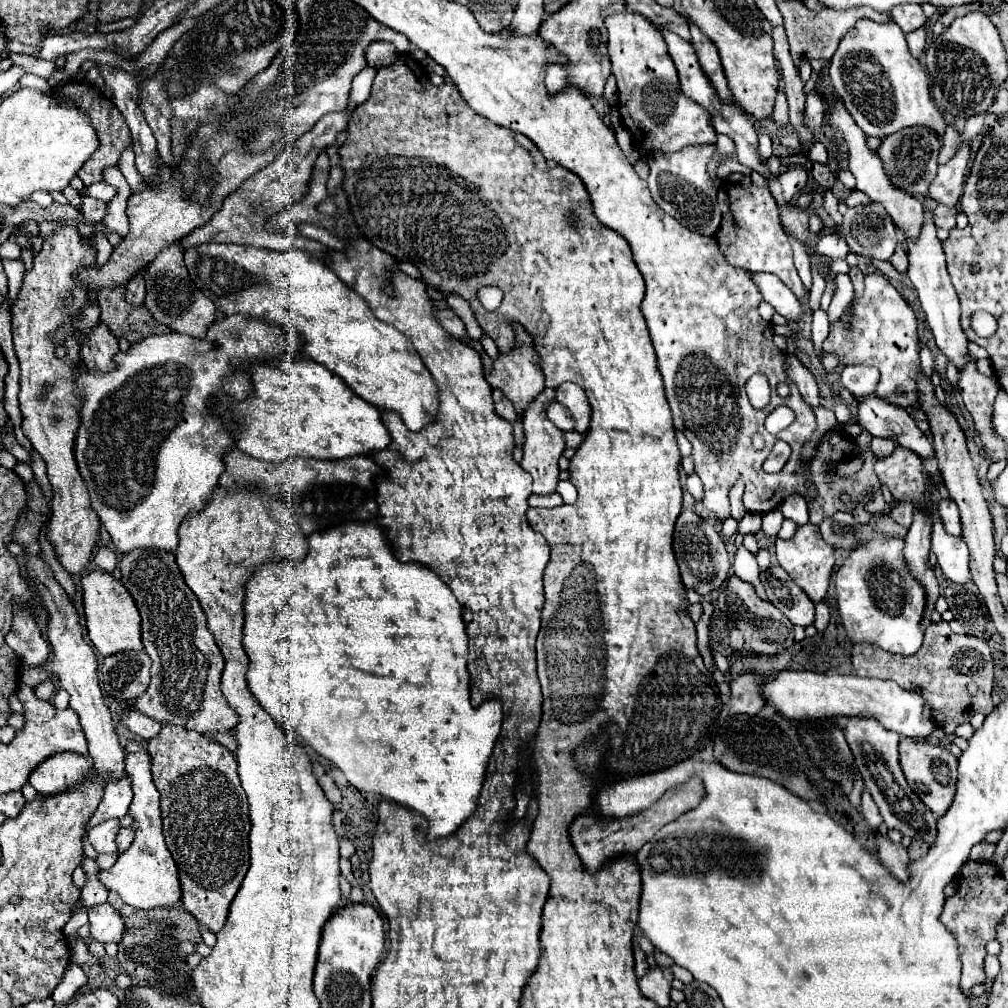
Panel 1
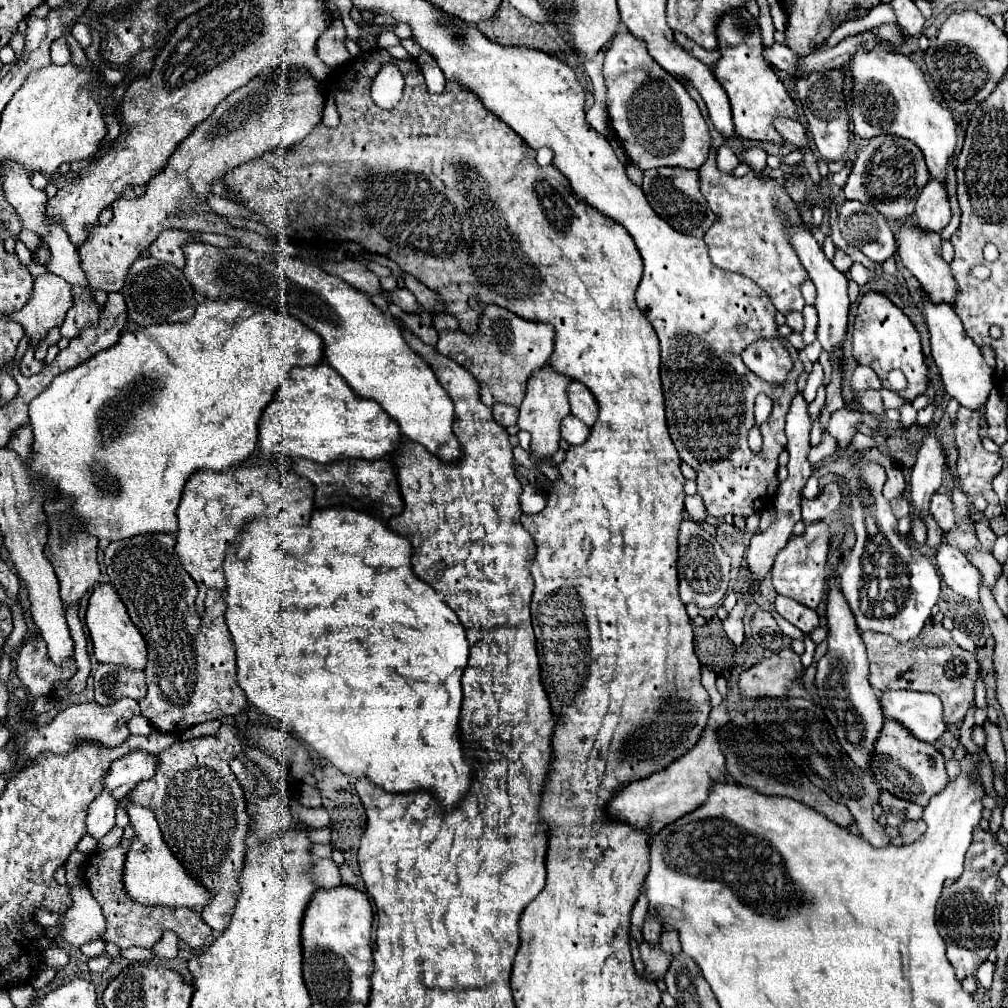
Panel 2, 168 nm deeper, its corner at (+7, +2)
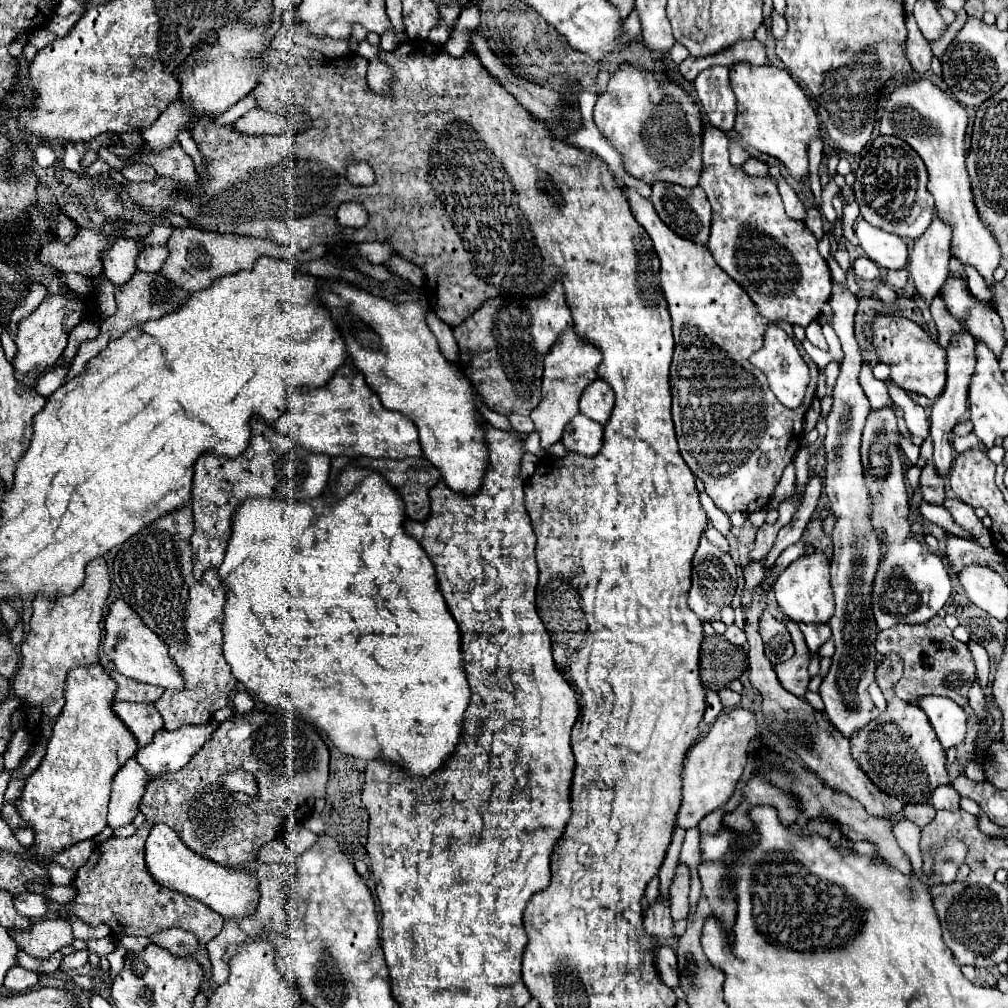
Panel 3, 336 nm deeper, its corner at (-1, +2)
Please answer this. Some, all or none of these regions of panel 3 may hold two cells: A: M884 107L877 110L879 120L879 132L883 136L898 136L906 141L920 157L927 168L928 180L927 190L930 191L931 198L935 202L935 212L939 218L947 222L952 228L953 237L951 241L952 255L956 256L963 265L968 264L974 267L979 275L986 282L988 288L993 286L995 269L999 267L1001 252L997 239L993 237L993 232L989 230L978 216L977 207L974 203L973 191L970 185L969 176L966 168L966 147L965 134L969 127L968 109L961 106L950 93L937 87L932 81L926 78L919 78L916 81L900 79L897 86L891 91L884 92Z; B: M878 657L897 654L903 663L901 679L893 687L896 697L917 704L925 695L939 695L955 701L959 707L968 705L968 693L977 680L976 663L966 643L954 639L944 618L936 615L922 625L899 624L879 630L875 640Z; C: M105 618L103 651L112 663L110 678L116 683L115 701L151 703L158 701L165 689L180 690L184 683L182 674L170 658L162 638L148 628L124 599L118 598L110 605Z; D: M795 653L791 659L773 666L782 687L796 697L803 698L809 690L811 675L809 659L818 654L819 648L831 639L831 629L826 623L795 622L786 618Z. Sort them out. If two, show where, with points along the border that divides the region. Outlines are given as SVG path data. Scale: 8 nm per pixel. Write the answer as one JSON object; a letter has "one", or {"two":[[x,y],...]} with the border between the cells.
{"A":"one","B":"one","C":{"two":[[113,670],[142,682],[157,684],[164,689]]},"D":{"two":[[797,622],[796,624],[803,634],[807,648],[811,653]]}}

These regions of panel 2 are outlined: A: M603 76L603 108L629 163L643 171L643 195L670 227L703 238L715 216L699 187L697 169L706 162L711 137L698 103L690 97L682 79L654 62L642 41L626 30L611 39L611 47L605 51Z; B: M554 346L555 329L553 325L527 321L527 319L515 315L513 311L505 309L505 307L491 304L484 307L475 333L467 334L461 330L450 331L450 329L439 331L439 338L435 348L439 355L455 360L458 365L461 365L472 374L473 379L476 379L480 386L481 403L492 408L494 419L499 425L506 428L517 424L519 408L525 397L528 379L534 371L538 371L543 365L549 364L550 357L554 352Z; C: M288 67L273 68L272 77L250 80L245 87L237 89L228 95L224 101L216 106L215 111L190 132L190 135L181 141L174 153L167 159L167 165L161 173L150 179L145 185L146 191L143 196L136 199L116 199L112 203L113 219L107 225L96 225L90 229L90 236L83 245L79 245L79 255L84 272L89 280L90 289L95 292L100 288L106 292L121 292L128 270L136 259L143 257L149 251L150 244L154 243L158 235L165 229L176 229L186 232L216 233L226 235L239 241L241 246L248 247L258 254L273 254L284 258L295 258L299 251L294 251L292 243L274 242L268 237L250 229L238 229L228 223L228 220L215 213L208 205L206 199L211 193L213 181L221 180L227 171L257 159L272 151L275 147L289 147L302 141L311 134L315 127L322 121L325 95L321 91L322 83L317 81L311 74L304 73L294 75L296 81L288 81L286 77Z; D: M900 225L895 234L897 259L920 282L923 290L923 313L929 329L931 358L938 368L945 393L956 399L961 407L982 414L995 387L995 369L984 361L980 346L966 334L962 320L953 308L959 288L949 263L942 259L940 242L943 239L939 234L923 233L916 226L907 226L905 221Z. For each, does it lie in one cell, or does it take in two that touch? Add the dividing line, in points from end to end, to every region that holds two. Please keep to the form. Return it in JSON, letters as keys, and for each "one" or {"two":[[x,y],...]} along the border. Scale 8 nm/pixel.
{"A":{"two":[[696,170],[682,169],[679,166],[657,166],[643,171]]},"B":{"two":[[491,407],[495,403],[503,402],[518,408]]},"C":"one","D":{"two":[[924,291],[931,302],[947,303],[952,306]]}}

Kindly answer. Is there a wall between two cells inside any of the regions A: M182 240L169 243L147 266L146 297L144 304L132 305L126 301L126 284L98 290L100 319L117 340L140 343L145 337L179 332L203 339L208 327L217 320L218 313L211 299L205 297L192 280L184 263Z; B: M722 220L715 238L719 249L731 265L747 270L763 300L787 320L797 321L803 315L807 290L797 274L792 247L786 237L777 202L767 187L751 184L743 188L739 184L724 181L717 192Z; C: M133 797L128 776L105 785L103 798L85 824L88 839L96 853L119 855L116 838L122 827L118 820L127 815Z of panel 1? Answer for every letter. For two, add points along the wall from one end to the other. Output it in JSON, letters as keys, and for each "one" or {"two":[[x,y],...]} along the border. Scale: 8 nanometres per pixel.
{"A":{"two":[[144,304],[157,320],[167,324],[174,331]]},"B":{"two":[[748,272],[771,272],[802,301]]},"C":{"two":[[117,820],[109,818],[86,830]]}}

